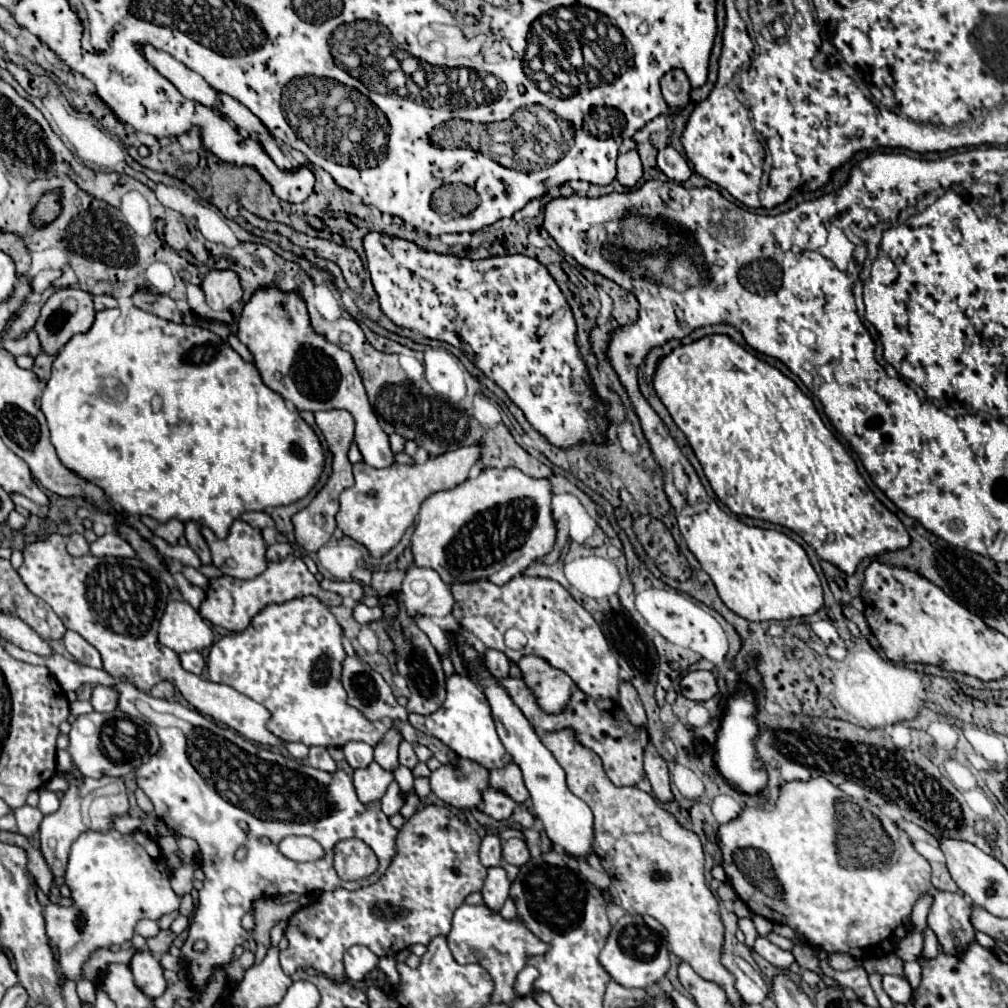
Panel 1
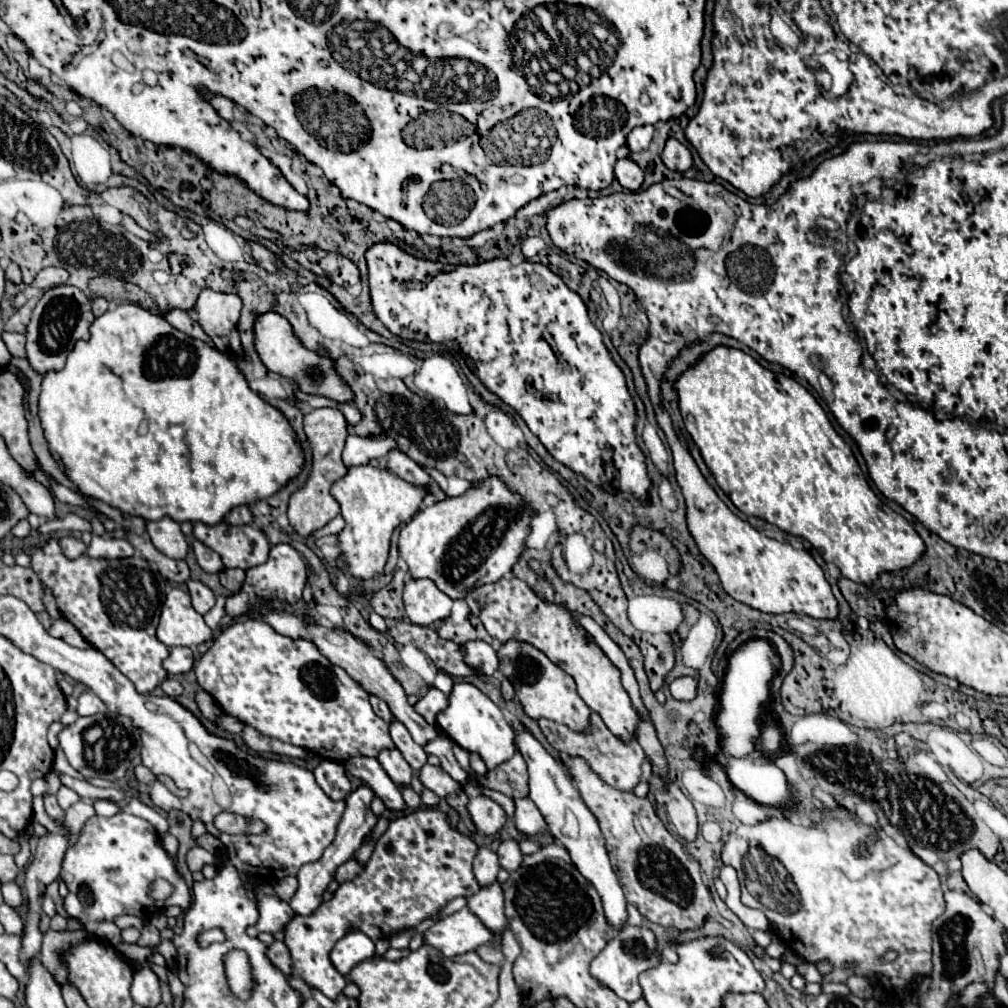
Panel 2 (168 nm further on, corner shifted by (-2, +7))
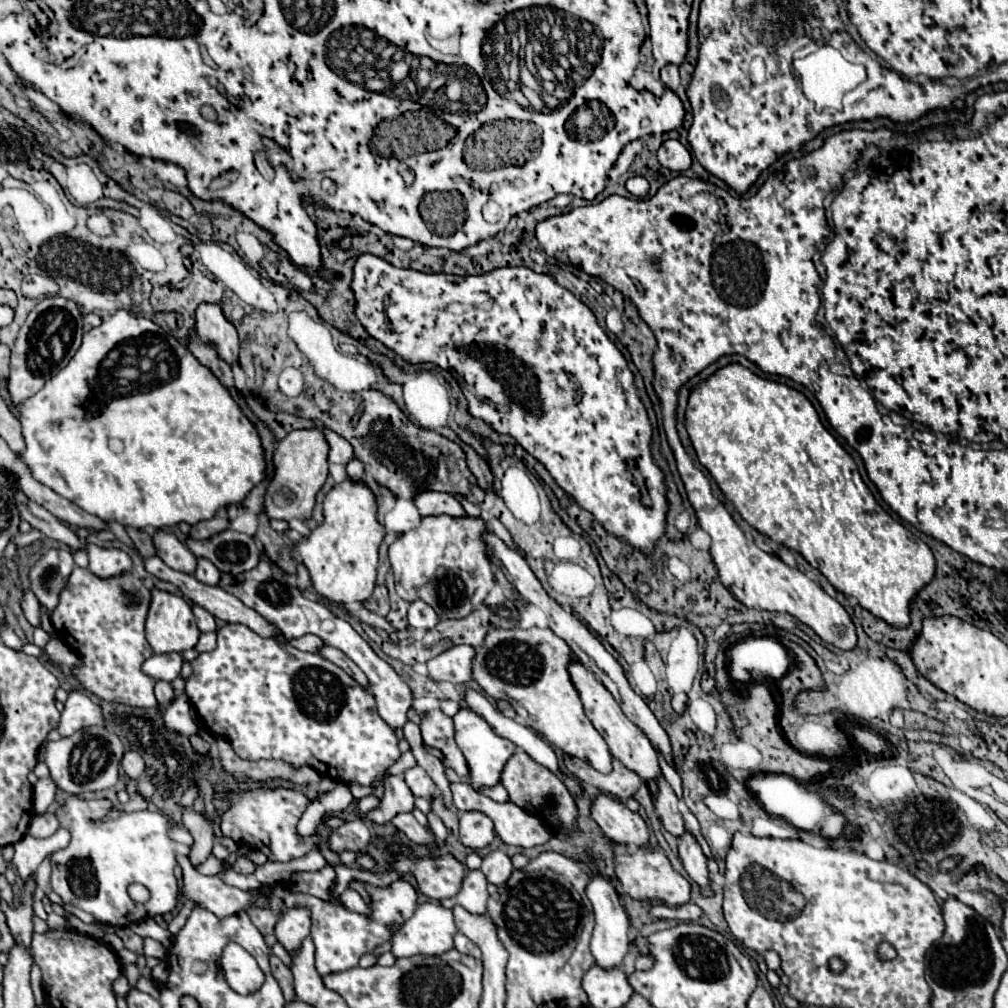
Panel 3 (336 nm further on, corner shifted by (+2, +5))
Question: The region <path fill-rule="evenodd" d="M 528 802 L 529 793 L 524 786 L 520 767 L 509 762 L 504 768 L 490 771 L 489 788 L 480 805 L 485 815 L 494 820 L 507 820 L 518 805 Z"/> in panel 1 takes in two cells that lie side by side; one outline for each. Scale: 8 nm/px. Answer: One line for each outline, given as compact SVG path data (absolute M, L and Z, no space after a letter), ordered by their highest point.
M509 762L504 768L490 771L489 787L498 788L505 794L509 794L519 805L524 805L526 804L524 800L526 802L529 800L520 767L513 762Z
M489 787L484 792L480 809L485 812L485 815L491 816L492 819L502 821L507 820L518 805L509 794L505 794L498 788Z

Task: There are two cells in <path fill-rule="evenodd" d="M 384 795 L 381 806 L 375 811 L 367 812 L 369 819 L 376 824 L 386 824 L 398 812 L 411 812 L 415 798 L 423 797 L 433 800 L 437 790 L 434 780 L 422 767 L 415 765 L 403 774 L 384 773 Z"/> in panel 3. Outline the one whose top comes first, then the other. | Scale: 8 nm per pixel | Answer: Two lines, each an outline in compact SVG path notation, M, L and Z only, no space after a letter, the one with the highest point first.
M418 764L403 773L403 777L415 798L423 797L428 800L433 800L435 794L439 792L434 780Z
M384 773L384 795L381 806L375 811L367 812L369 819L376 824L386 824L398 812L411 812L415 806L415 796L404 781L403 774Z

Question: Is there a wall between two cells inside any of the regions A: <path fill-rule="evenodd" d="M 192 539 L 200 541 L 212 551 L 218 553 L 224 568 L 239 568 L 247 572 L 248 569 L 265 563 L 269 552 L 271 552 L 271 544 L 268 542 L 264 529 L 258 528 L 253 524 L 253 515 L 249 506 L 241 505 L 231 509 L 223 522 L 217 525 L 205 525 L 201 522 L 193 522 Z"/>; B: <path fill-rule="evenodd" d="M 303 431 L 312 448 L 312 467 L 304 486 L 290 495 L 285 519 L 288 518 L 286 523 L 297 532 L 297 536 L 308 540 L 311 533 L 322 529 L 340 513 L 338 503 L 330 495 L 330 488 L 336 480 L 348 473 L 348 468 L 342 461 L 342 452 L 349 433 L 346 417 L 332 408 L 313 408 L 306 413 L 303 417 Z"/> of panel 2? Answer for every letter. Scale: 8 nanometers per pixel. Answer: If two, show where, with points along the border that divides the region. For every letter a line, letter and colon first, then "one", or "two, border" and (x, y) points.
A: two, border (223, 522), (230, 525), (252, 524)
B: one

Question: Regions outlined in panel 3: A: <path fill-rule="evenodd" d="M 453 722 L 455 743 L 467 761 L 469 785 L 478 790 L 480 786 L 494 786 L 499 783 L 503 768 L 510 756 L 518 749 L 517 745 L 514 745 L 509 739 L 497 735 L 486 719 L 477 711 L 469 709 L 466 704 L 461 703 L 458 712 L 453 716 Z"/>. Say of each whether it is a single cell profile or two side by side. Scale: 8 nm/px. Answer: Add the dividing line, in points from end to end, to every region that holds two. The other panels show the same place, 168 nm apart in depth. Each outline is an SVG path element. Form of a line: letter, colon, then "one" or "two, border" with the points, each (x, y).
A: one

